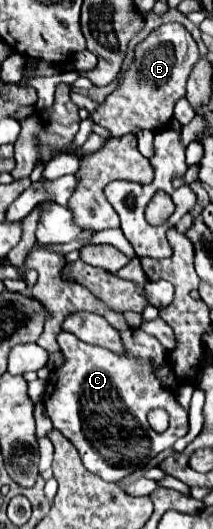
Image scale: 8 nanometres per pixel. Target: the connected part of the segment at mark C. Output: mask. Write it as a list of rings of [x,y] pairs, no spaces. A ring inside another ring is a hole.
[[[128,329],[120,335],[124,341],[126,355],[116,355],[108,349],[88,345],[88,343],[80,341],[78,337],[74,337],[72,333],[62,331],[58,335],[58,345],[64,353],[64,365],[50,373],[44,393],[44,407],[52,419],[52,425],[58,431],[62,431],[64,437],[68,437],[72,441],[72,445],[78,449],[80,457],[82,457],[84,467],[110,483],[118,483],[124,477],[132,475],[132,471],[144,467],[152,457],[156,457],[164,449],[170,449],[176,443],[176,439],[180,439],[188,433],[188,413],[180,407],[174,393],[164,389],[158,383],[158,379],[154,377],[154,373],[148,367],[150,359],[156,363],[166,361],[166,353],[168,353],[166,347],[162,347],[158,343],[158,339],[152,339],[152,335],[148,335],[140,329],[134,329],[134,331]],[[158,407],[166,409],[166,413],[170,415],[170,425],[164,433],[154,431],[148,423],[148,413]]]

